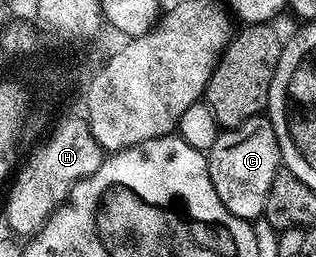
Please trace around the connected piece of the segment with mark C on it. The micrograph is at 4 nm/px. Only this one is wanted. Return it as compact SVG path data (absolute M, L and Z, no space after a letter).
M258 116L218 133L215 144L207 151L211 184L219 200L237 218L257 220L264 215L271 180L279 172L281 153L275 140L275 128L268 117Z

